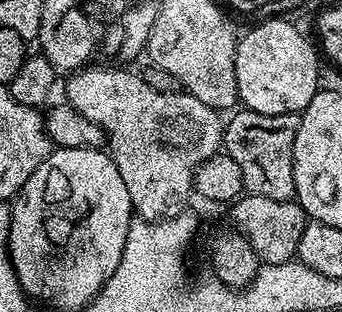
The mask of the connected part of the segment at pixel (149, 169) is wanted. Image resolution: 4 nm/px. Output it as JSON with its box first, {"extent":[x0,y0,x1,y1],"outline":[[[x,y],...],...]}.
{"extent":[64,68,223,222],"outline":[[[82,68],[72,75],[73,78],[65,86],[64,101],[76,108],[87,120],[94,122],[105,134],[107,153],[115,160],[115,168],[119,168],[119,176],[123,176],[123,184],[127,184],[127,192],[131,192],[131,204],[138,219],[147,222],[160,222],[163,218],[174,218],[186,209],[185,201],[189,194],[194,193],[193,180],[197,171],[208,158],[214,158],[223,146],[223,118],[218,111],[203,104],[203,100],[195,100],[195,96],[184,92],[159,92],[148,86],[140,73],[132,74],[129,70],[93,70],[94,68]]]}

